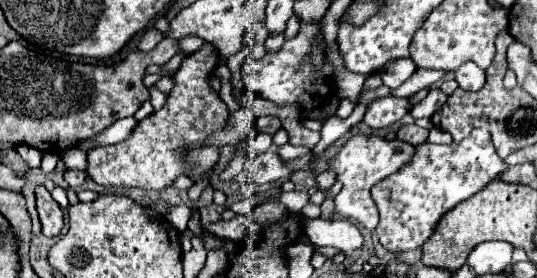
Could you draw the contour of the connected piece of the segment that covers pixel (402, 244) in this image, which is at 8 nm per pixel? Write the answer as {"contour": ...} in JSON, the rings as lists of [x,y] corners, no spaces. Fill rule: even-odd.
{"contour":[[[475,128],[463,142],[459,144],[421,144],[417,146],[417,158],[405,170],[391,174],[389,178],[383,178],[371,188],[373,202],[379,210],[379,226],[377,226],[377,236],[379,242],[393,254],[405,252],[405,250],[415,250],[421,248],[431,236],[437,226],[437,222],[459,202],[475,196],[479,190],[483,190],[491,180],[495,180],[501,172],[505,172],[509,166],[497,156],[495,146],[491,142],[491,134],[485,128]]]}

